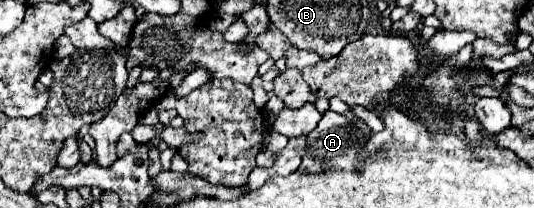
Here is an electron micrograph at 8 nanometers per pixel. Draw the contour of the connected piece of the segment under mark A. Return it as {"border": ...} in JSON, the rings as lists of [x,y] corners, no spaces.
{"border":[[[326,111],[314,131],[306,135],[306,155],[302,157],[300,169],[302,173],[322,173],[328,169],[344,169],[344,171],[358,171],[358,167],[364,163],[364,145],[368,143],[368,133],[364,133],[360,127],[354,127],[346,115]]]}

